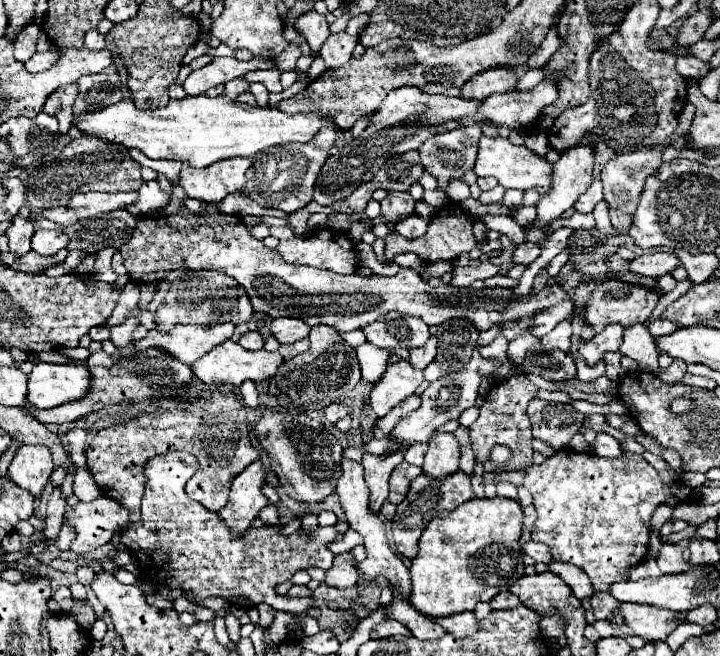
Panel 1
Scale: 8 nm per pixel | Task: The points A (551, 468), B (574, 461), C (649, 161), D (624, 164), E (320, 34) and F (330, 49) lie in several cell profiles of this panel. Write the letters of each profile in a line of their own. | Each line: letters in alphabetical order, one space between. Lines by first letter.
A B
C D
E
F

